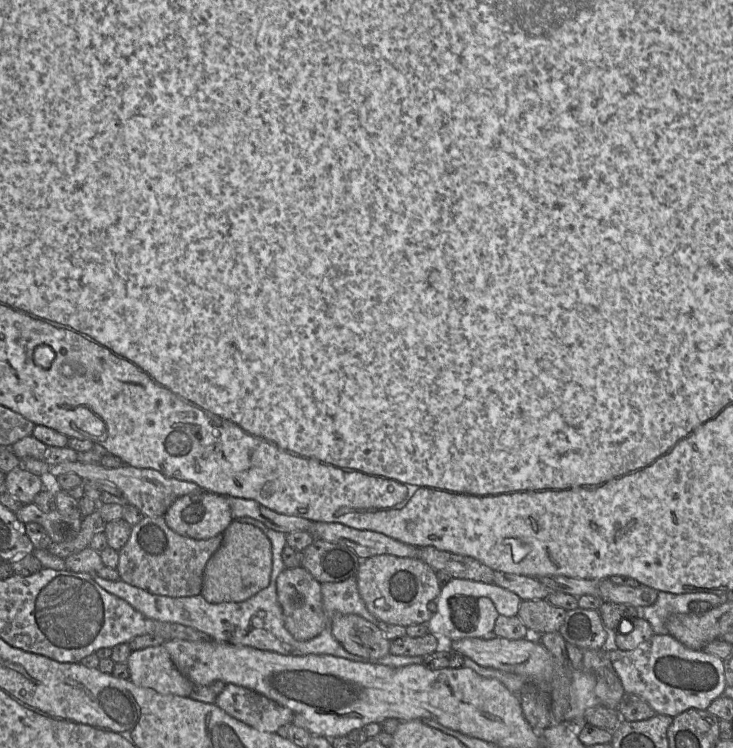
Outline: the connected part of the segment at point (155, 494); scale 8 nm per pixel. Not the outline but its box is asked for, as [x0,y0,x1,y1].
[49,460,202,517]

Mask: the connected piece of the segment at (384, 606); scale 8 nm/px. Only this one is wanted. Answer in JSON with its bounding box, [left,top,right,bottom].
[356,554,441,627]

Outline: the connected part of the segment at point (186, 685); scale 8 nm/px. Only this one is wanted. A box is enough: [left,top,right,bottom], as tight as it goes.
[126,645,194,697]

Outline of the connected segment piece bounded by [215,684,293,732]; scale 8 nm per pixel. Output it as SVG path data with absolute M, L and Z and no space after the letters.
M226 684L215 704L229 716L262 732L276 732L293 721L289 708L235 684Z

